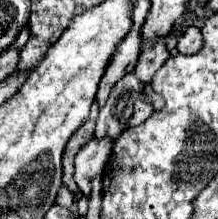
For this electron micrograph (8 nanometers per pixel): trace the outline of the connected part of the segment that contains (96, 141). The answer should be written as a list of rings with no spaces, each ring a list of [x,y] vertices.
[[[93,136],[85,146],[79,148],[75,156],[75,182],[85,196],[89,196],[91,192],[89,180],[95,174],[103,172],[105,162],[109,160],[111,148],[113,148],[113,142],[109,138],[97,138],[97,136]]]

